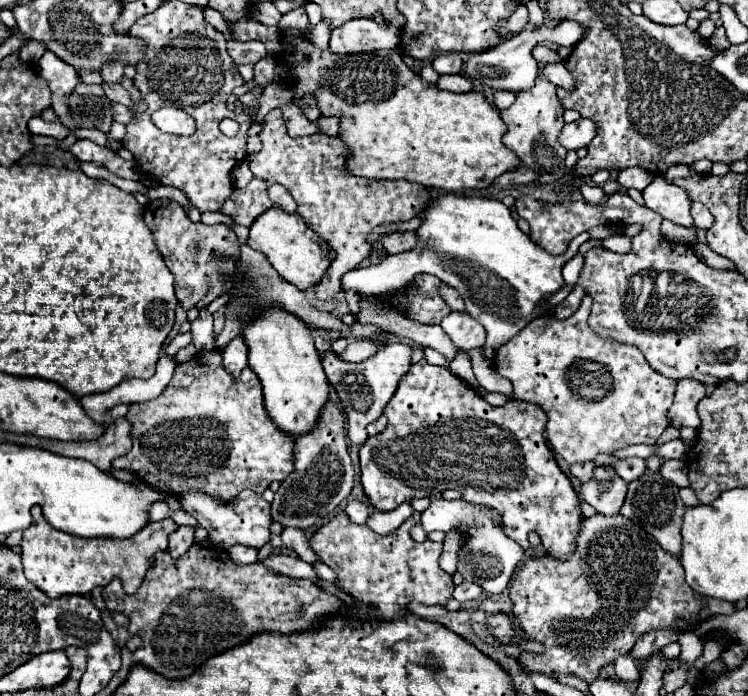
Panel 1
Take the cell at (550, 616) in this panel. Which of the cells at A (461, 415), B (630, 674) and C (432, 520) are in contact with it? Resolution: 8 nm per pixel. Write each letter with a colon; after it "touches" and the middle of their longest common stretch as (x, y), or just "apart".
A: touches (574, 546)
B: touches (619, 656)
C: touches (512, 577)

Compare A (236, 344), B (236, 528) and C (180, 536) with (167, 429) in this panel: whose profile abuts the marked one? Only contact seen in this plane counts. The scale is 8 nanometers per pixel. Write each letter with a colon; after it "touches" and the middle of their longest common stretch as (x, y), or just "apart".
A: touches (226, 370)
B: touches (220, 498)
C: apart

